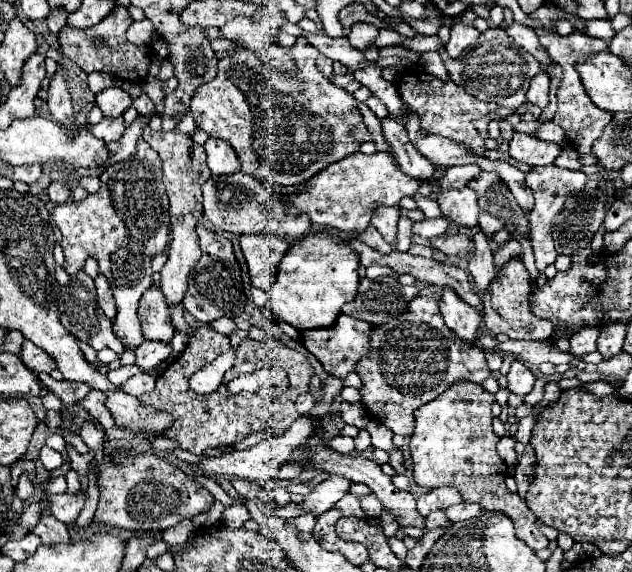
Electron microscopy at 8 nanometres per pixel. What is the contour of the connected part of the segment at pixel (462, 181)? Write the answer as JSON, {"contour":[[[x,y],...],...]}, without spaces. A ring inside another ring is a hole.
{"contour":[[[468,163],[468,165],[456,165],[452,169],[446,169],[446,173],[442,175],[440,179],[440,189],[456,189],[456,187],[466,187],[466,183],[476,177],[476,171],[478,167],[474,163]]]}

